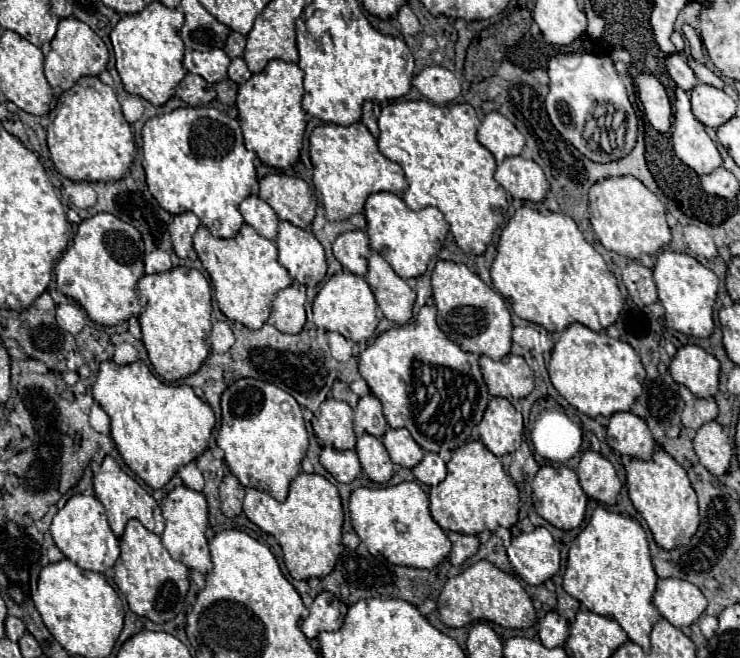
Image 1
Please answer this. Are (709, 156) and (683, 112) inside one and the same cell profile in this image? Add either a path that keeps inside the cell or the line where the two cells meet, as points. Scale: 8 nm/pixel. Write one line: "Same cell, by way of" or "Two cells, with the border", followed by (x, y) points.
Same cell, by way of (693, 135)

